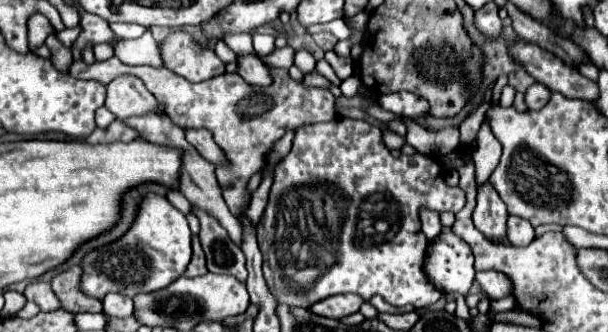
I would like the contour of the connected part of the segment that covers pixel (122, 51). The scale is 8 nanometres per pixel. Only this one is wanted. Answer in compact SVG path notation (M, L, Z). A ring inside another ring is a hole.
M147 29L139 39L131 41L119 41L115 45L115 55L127 63L127 65L151 65L151 67L163 67L157 41L151 35L151 29Z

